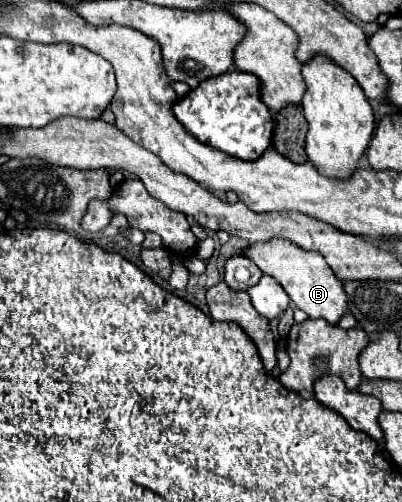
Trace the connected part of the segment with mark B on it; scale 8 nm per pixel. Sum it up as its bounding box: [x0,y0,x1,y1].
[242,239,348,325]

